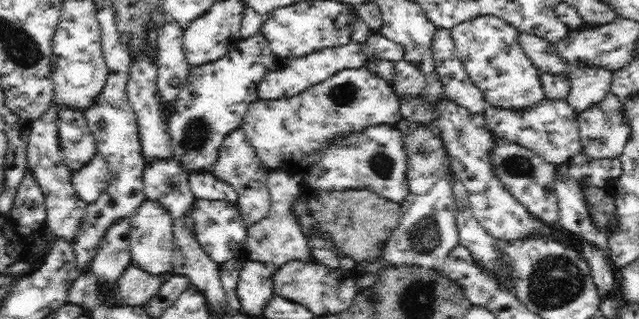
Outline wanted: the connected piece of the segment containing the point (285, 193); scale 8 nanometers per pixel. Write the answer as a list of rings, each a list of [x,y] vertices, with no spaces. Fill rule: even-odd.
[[[271,169],[267,174],[267,189],[271,196],[271,205],[266,218],[248,226],[247,230],[247,256],[250,260],[264,262],[270,265],[281,266],[293,260],[314,261],[311,255],[307,237],[302,232],[296,217],[292,214],[291,206],[294,198],[299,196],[304,185],[302,177],[293,175],[282,169]]]

